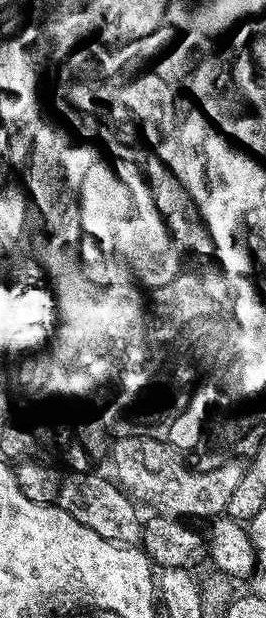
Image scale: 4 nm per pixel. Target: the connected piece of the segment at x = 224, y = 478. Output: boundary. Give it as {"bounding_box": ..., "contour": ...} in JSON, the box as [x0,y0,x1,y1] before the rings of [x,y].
{"bounding_box":[111,436,245,518],"contour":[[[123,436],[114,439],[111,444],[112,460],[113,468],[117,471],[117,476],[115,475],[116,483],[134,501],[140,502],[142,505],[144,505],[143,503],[150,504],[153,510],[161,514],[168,514],[173,518],[189,518],[185,516],[220,517],[224,513],[227,501],[231,499],[231,490],[235,490],[235,486],[239,486],[239,478],[243,478],[245,473],[245,468],[237,462],[224,464],[215,470],[198,472],[190,468],[184,459],[168,444],[152,440],[146,436]]]}

